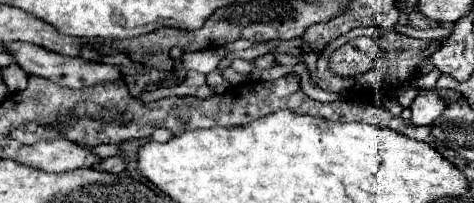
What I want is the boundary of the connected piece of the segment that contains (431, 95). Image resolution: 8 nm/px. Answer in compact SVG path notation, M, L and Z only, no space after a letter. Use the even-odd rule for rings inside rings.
M426 92L416 96L414 102L410 104L412 110L412 124L416 126L426 126L430 122L434 122L446 108L447 104L435 92Z

